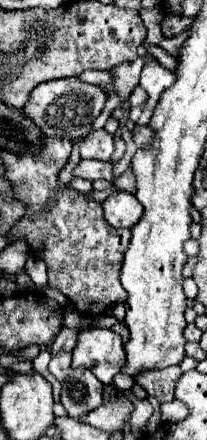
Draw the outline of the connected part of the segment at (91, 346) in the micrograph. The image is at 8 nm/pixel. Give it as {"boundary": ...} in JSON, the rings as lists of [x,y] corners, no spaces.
{"boundary":[[[109,328],[81,330],[73,348],[73,368],[79,366],[89,368],[103,384],[111,384],[113,376],[125,366],[121,336]]]}

